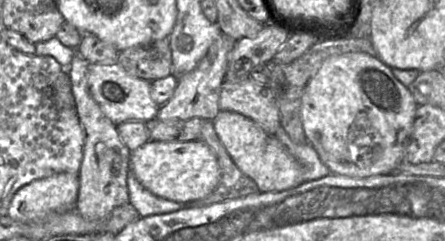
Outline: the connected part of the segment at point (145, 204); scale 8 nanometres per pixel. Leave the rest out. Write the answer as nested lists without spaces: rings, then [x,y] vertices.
[[[132,171],[128,175],[127,186],[129,202],[136,208],[140,217],[167,214],[184,209],[182,203],[158,197],[147,190]]]

